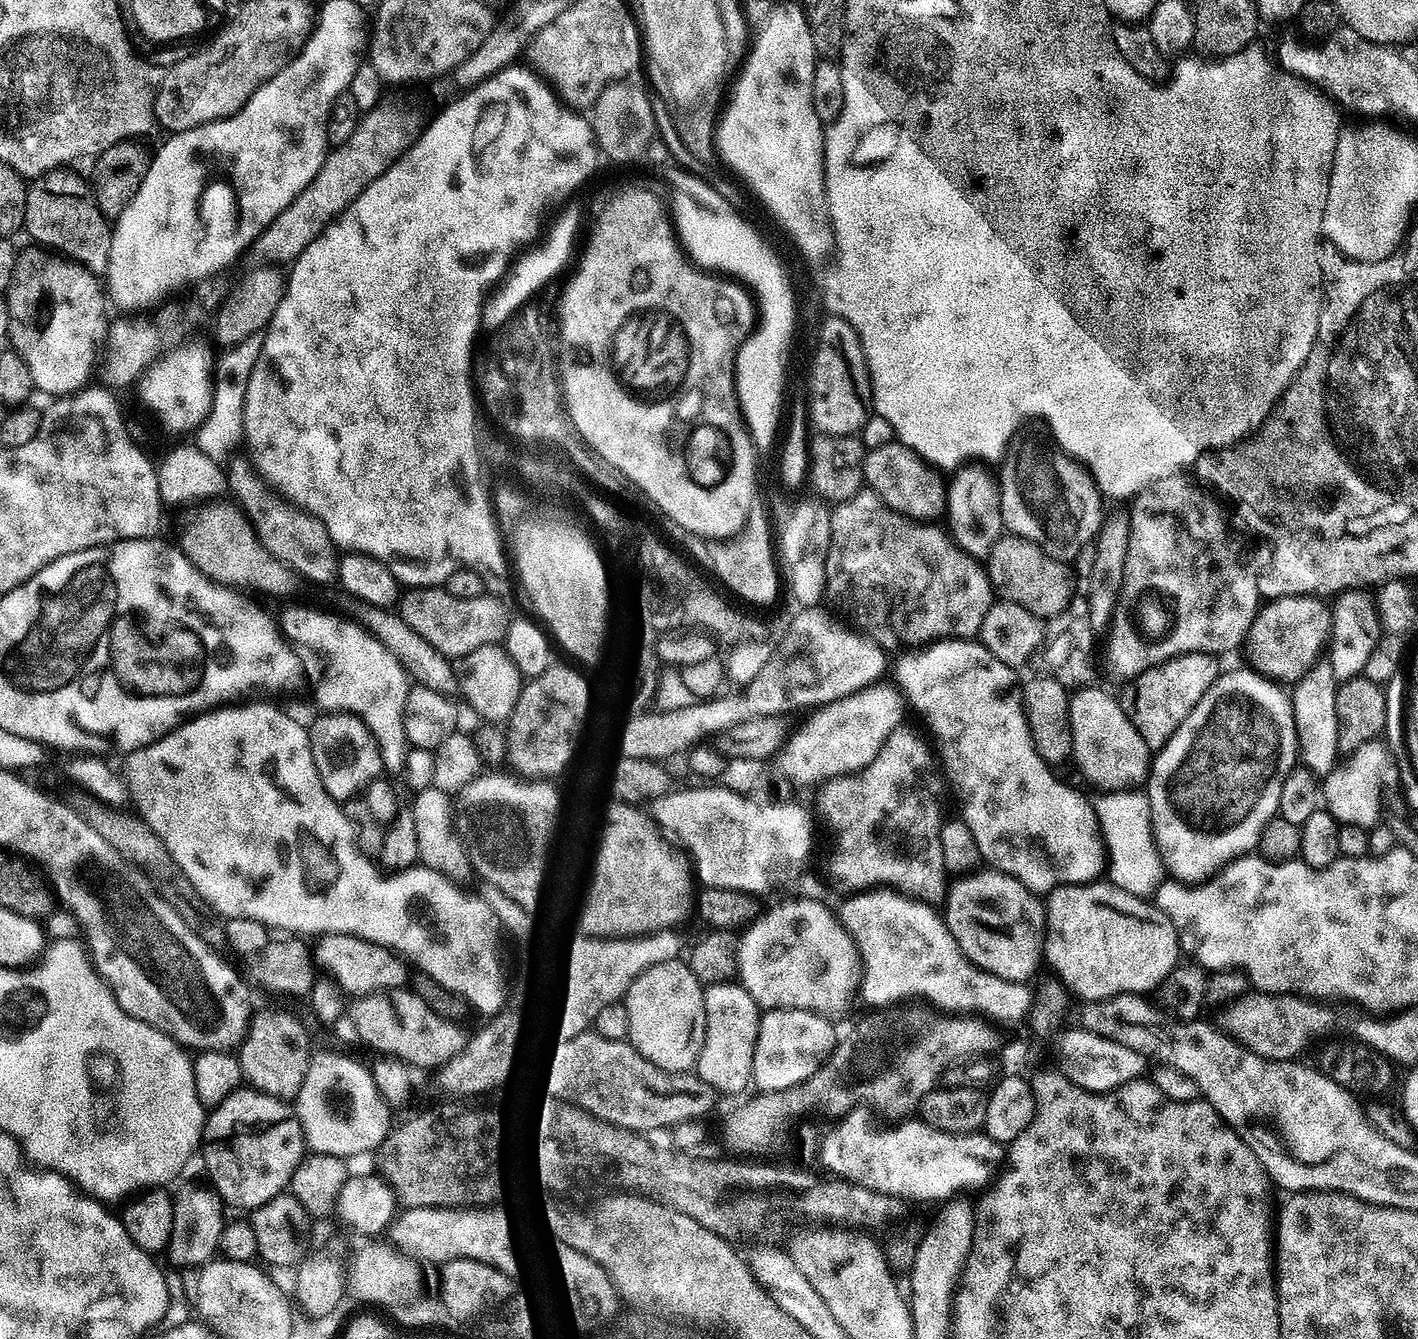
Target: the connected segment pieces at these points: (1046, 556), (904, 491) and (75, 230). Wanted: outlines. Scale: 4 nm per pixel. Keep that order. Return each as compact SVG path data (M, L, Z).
M1005 534L986 557L986 571L993 585L1000 587L1001 584L1008 591L1005 592L1007 599L1026 606L1026 610L1041 618L1062 614L1078 592L1072 581L1073 569L1069 565L1068 569L1058 557L1051 556L1047 550L1049 551L1043 543L1027 540L1024 536Z
M899 442L871 449L864 458L864 478L867 487L878 493L888 507L921 522L939 521L939 516L941 519L948 507L949 485L935 471L940 473L915 449Z
M71 167L51 168L35 177L27 185L24 203L23 231L28 231L29 241L43 246L77 264L83 264L91 272L100 274L108 265L112 229L109 217L100 212L90 184L83 180Z

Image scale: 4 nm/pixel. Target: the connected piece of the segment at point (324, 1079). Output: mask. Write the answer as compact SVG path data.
M313 1051L309 1055L302 1084L294 1097L294 1119L300 1125L305 1145L312 1152L345 1158L371 1153L389 1134L388 1113L390 1107L379 1093L368 1064L359 1064L354 1057L343 1056L340 1052Z

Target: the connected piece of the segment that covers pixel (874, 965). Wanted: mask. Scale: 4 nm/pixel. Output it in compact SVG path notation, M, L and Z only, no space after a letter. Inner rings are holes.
M891 888L860 890L849 896L852 897L850 897L849 900L842 901L840 908L838 907L838 915L840 920L844 923L844 927L851 932L853 940L855 940L857 947L860 949L862 964L866 969L866 983L862 988L862 998L864 996L865 1000L872 1004L870 1006L873 1009L887 1008L896 1003L905 1001L907 998L925 998L935 1005L937 1009L943 1010L948 1014L970 1014L974 1011L983 1012L982 1010L984 1010L986 1012L992 1012L993 1016L998 1020L1018 1020L1024 1015L1024 1017L1029 1015L1030 1009L1034 1004L1034 996L1030 991L1029 985L1024 982L1009 982L997 976L991 976L988 972L983 972L982 969L968 961L962 954L962 950L958 946L954 934L950 934L948 923L944 921L943 915L941 915L933 905L926 904L922 900L913 900L912 897L905 896L903 892L898 892Z

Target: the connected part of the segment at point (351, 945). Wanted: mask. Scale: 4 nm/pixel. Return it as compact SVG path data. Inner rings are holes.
M329 932L321 936L314 944L314 960L320 964L325 973L336 981L341 993L349 997L367 995L369 992L388 992L400 990L405 987L404 968L406 964L391 948L383 948L369 940L363 940L350 934ZM316 944L316 948L315 948Z

